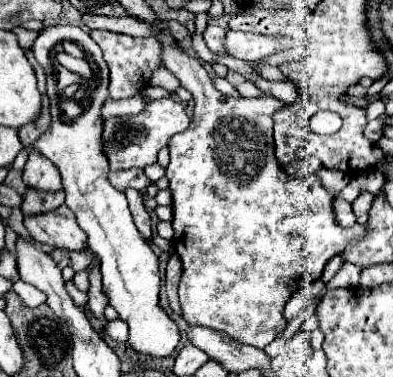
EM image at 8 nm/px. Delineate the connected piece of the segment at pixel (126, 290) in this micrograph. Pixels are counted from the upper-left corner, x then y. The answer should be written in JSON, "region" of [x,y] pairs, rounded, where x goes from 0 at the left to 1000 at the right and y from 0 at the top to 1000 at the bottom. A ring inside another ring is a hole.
{"region":[[[137,66],[112,77],[87,114],[87,151],[112,178],[122,204],[122,257],[132,294],[132,337],[87,379],[87,395],[122,416],[158,459],[158,485],[168,507],[168,544],[188,560],[198,597],[224,623],[224,650],[260,687],[260,767],[275,788],[275,804],[295,820],[300,841],[326,857],[326,920],[356,942],[387,947],[433,947],[458,905],[453,862],[417,830],[402,798],[407,729],[402,729],[402,682],[382,650],[351,618],[321,517],[295,507],[275,485],[275,427],[260,406],[260,316],[254,289],[275,263],[275,172],[260,156],[260,130],[234,109],[234,98],[204,72]],[[163,109],[188,109],[198,125],[229,146],[249,172],[249,231],[229,247],[229,279],[188,321],[168,321],[153,289],[153,247],[142,236],[142,199],[127,141],[142,119]]]}

